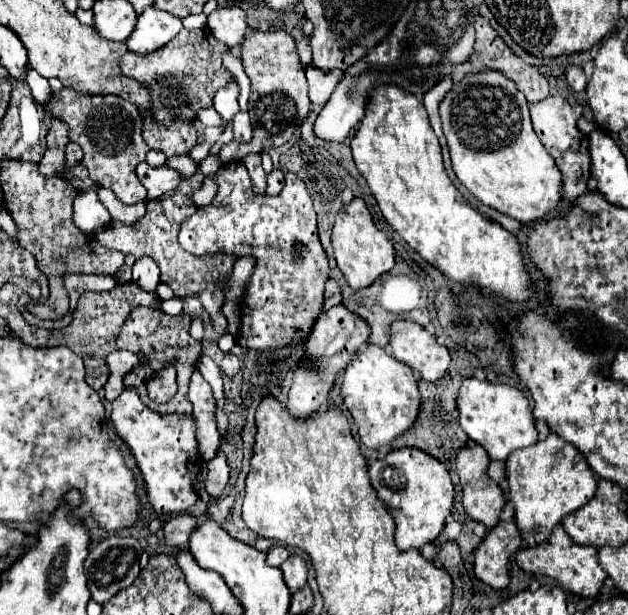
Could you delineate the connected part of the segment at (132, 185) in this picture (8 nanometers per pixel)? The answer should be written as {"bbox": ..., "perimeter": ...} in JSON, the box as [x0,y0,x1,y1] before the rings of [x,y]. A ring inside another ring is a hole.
{"bbox":[45,89,149,205],"perimeter":[[[65,89],[53,93],[49,103],[45,105],[47,113],[57,115],[69,125],[71,141],[79,143],[83,149],[81,165],[87,167],[89,177],[105,189],[111,189],[117,199],[125,205],[135,205],[147,201],[147,189],[135,175],[135,167],[145,161],[149,145],[143,141],[143,119],[135,105],[117,97],[117,95],[75,95]],[[95,127],[99,127],[95,133]]]}

